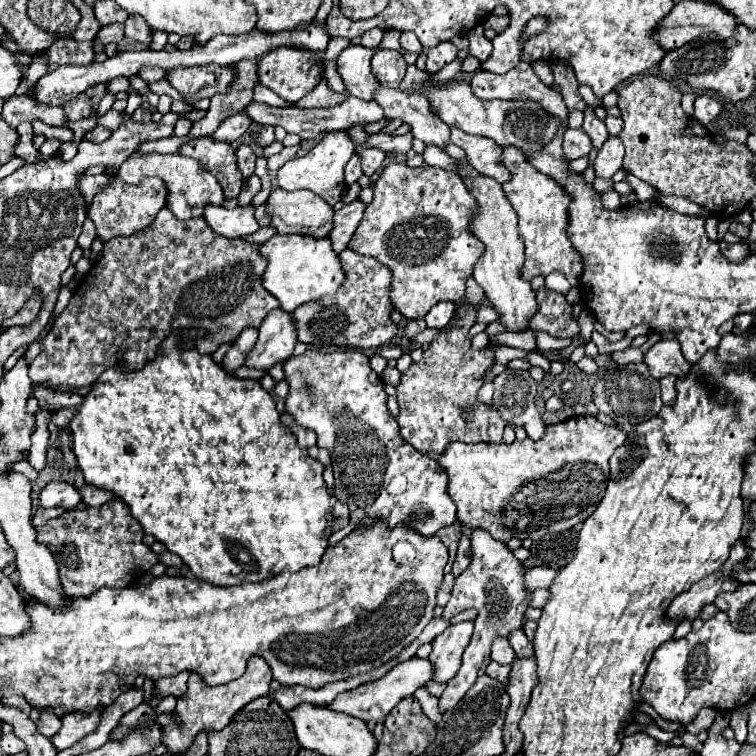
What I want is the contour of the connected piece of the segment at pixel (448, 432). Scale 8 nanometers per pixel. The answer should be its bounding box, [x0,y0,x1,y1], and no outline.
[395,303,505,459]

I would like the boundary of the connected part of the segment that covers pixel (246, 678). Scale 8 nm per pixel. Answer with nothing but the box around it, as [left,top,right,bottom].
[157,657,271,755]

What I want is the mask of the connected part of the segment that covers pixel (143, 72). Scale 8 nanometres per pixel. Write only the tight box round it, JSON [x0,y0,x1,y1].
[139,67,165,83]

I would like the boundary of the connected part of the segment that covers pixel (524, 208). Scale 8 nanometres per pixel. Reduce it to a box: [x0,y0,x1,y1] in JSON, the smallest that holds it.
[499,147,583,285]

